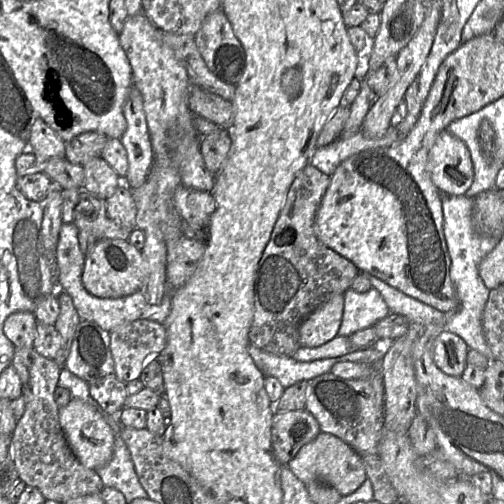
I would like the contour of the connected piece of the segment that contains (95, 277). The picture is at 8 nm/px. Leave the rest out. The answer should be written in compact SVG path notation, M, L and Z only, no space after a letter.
M126 240L97 241L85 256L82 272L84 289L97 298L121 298L137 292L144 281L145 263L142 254Z

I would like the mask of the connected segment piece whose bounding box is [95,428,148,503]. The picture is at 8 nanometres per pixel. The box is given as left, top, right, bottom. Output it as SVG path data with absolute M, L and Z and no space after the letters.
M116 428L114 452L110 461L95 469L105 487L119 490L129 503L136 498L148 498L136 475L130 452Z

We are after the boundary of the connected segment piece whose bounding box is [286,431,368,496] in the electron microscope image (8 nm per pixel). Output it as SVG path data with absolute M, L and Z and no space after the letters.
M322 431L302 446L286 465L305 485L322 481L334 487L342 496L355 492L368 478L361 456L337 436Z

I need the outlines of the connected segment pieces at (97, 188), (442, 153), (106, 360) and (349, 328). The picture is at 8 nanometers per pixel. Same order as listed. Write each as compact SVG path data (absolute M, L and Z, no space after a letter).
M96 157L83 166L84 183L81 189L107 199L113 195L122 179L102 157Z
M447 130L442 131L429 153L432 182L444 195L464 195L474 179L473 163L466 145Z
M80 321L64 368L85 382L114 374L109 332L93 322Z
M373 287L364 293L348 289L344 293L344 308L337 336L349 337L370 328L387 317L390 310L381 294Z

